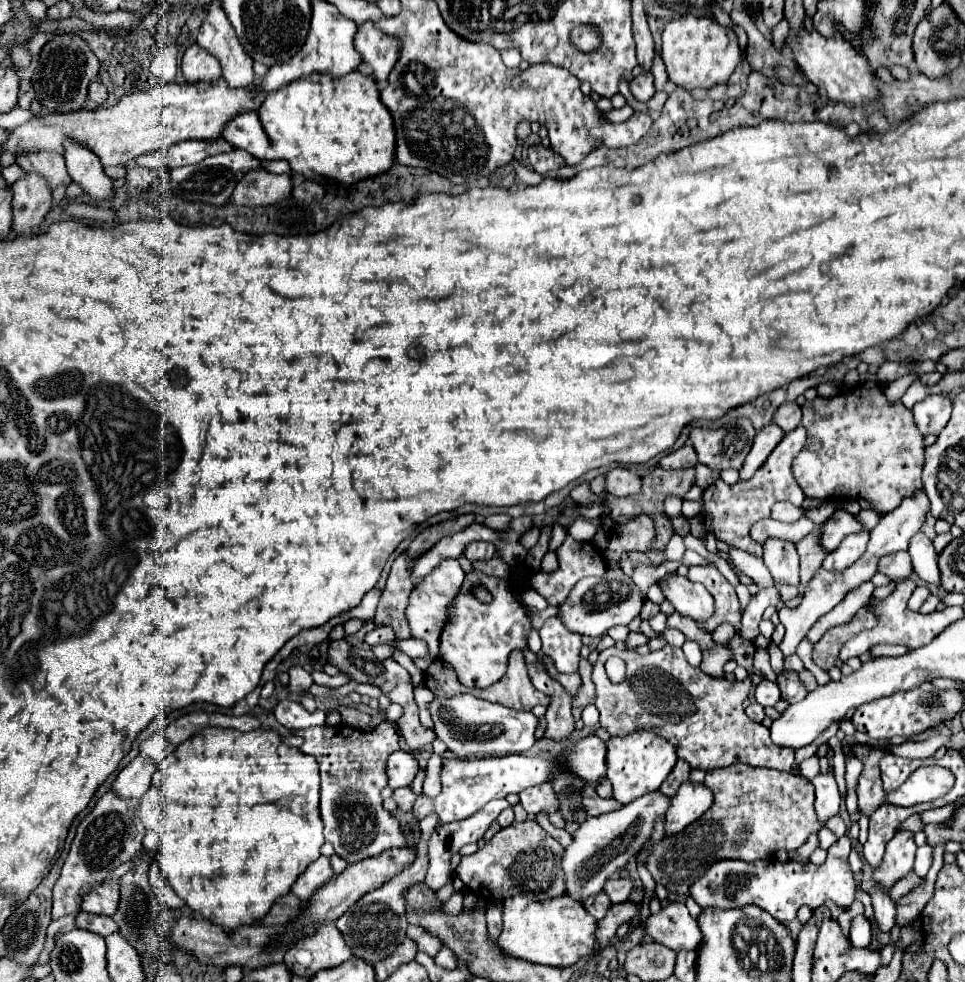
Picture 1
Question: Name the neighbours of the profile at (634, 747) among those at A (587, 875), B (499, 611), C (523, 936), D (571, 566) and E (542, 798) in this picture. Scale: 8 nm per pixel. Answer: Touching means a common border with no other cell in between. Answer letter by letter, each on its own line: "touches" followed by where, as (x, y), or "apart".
A: touches (640, 795)
B: apart
C: apart
D: apart
E: apart

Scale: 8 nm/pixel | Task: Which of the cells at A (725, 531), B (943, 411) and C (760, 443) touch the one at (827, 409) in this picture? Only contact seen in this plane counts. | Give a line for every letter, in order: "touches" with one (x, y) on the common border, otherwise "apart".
A: touches (794, 460)
B: touches (915, 424)
C: apart

